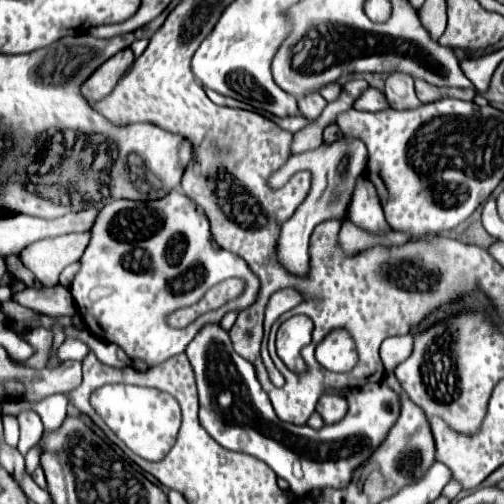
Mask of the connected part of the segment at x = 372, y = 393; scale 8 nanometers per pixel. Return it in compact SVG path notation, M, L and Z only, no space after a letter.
M205 326L195 340L187 348L187 358L193 366L197 390L199 390L199 422L201 426L215 438L223 448L251 454L259 460L263 460L279 478L285 478L295 492L295 496L305 496L311 490L319 490L325 486L331 488L343 488L349 484L353 470L373 454L373 450L385 440L389 428L395 424L399 416L399 396L385 384L365 384L363 388L353 388L347 394L349 400L349 412L343 420L337 424L325 426L321 430L313 430L311 426L295 426L287 424L277 418L273 412L273 406L267 396L261 396L265 390L261 382L257 380L257 372L253 370L253 364L249 364L245 358L241 358L229 340L229 334L221 326Z

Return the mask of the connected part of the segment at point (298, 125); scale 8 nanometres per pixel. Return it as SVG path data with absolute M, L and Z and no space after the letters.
M297 114L297 116L291 116L291 118L277 118L277 124L287 132L297 132L297 130L305 128L309 124L309 120Z

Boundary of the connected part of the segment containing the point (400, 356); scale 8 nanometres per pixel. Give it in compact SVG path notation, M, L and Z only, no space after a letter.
M405 334L405 336L393 336L389 340L383 342L381 346L381 360L385 364L387 372L393 372L397 364L401 364L413 350L413 336Z

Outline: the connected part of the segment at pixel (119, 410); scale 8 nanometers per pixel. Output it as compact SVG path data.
M103 386L91 396L93 410L103 418L103 422L115 432L115 436L137 456L145 460L161 460L175 444L181 410L173 396L159 392L155 388L141 386Z

